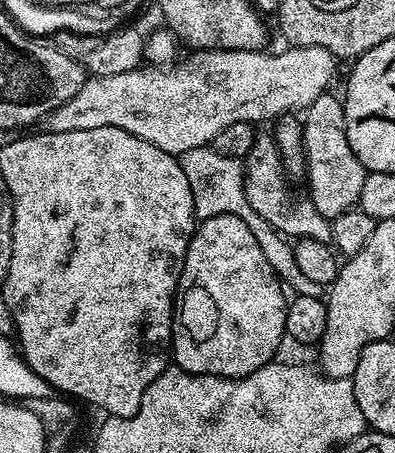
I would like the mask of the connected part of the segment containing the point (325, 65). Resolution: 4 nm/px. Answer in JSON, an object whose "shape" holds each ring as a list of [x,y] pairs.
{"shape":[[[294,45],[285,47],[282,53],[261,52],[265,51],[258,51],[257,49],[219,49],[214,47],[204,51],[190,52],[191,55],[186,61],[181,59],[168,67],[142,67],[140,69],[114,71],[108,73],[105,77],[90,76],[83,83],[83,87],[79,87],[79,91],[75,95],[71,95],[71,99],[67,99],[67,103],[63,103],[58,109],[51,111],[48,117],[44,118],[44,128],[51,133],[62,133],[63,131],[91,131],[95,127],[119,127],[123,131],[127,131],[163,151],[180,155],[189,149],[206,148],[215,139],[215,135],[219,135],[219,131],[223,131],[223,127],[231,127],[231,123],[243,123],[244,121],[250,123],[270,121],[270,123],[273,123],[286,115],[293,115],[298,111],[303,111],[311,103],[315,103],[315,99],[319,99],[321,93],[330,88],[329,84],[332,83],[333,76],[337,73],[337,65],[339,65],[338,58],[333,57],[331,51],[326,51],[323,47],[299,47]]]}

